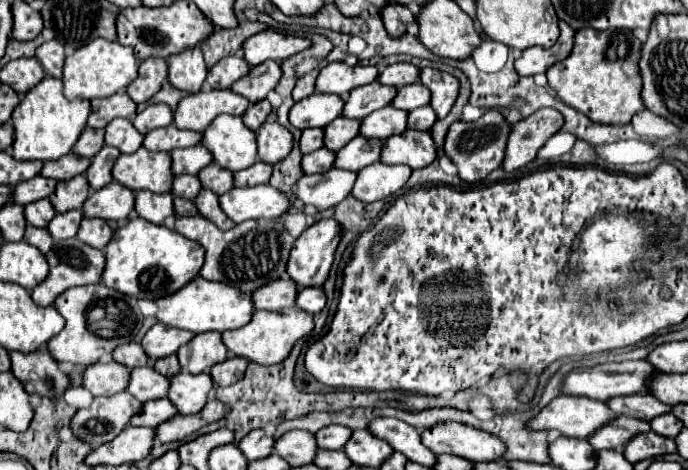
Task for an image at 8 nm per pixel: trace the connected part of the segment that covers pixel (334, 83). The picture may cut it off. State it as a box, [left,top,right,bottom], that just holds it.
[316,63,378,97]

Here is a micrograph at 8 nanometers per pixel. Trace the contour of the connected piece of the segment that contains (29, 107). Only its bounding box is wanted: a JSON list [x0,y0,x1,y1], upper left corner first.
[12,77,90,161]

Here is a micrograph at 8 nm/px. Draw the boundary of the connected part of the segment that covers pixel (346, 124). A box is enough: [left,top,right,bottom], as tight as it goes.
[324,117,360,151]

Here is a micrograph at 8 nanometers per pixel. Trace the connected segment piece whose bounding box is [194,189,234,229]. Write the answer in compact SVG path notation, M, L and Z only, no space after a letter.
M202 189L200 195L194 199L194 203L196 203L200 215L204 215L212 223L216 223L220 229L232 229L234 227L234 223L224 215L224 211L220 211L220 201L214 195L214 191Z

